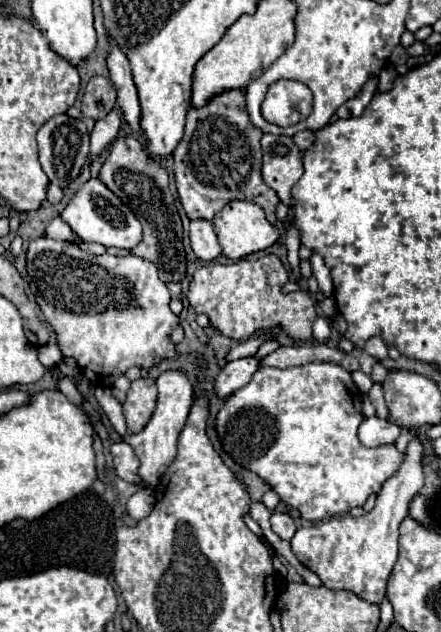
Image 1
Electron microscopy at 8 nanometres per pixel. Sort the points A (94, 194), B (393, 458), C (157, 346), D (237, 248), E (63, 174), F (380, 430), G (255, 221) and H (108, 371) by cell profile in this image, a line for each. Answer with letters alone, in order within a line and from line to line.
A
B
C H
D G
E
F

